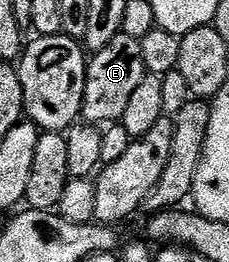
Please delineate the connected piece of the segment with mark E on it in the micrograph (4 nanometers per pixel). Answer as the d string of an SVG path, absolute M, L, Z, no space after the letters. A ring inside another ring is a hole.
M118 33L108 47L93 54L86 66L86 82L82 96L81 120L87 125L105 127L111 123L121 122L124 111L136 87L148 76L142 58L142 42L139 38Z

